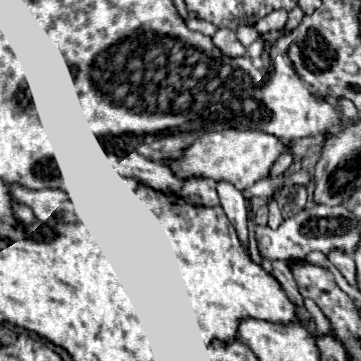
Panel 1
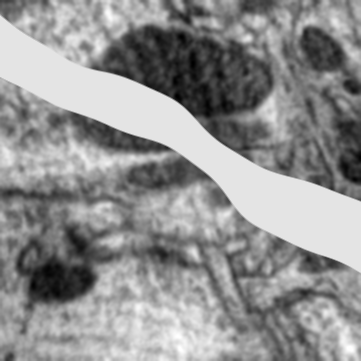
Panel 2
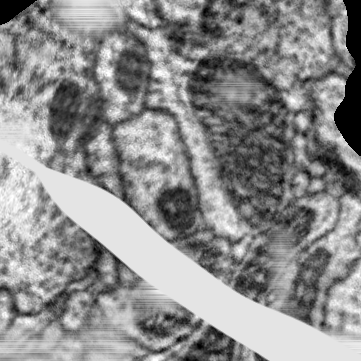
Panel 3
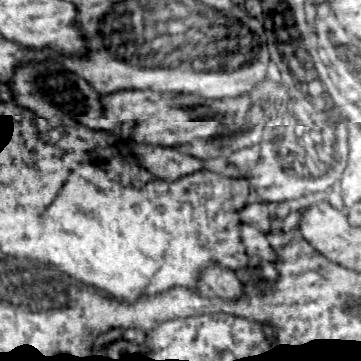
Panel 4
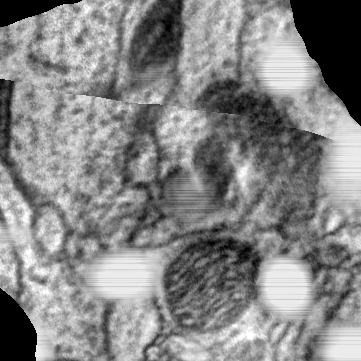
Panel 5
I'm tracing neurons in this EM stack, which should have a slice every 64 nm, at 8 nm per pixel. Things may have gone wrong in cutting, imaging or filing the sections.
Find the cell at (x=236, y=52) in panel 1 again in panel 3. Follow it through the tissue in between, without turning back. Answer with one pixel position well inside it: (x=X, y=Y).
(x=301, y=183)

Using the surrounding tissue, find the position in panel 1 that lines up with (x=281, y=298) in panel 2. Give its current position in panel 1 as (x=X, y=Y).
(x=282, y=258)

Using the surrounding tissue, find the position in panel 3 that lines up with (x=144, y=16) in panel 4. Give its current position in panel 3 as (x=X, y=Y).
(x=240, y=93)

